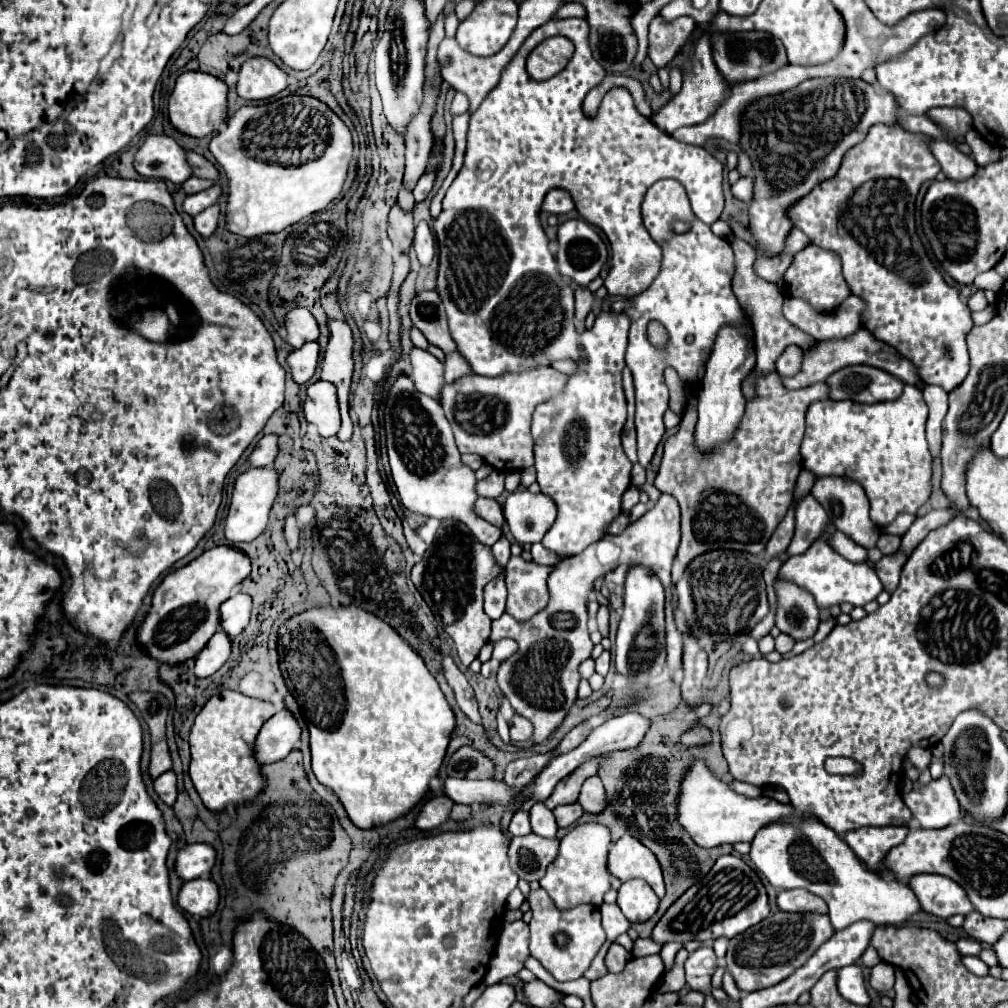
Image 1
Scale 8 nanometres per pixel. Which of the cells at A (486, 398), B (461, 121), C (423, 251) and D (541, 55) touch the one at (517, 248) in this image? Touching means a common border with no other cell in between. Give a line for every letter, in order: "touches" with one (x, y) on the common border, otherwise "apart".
A: touches (532, 419)
B: touches (467, 131)
C: touches (434, 237)
D: touches (543, 42)

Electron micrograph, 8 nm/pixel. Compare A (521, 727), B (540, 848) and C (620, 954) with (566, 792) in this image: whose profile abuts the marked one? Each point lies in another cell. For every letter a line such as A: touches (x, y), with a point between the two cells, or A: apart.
A: apart
B: apart
C: apart

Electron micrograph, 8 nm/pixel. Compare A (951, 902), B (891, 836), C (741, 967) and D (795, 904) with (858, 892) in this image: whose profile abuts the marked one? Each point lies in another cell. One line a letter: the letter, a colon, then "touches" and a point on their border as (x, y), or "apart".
A: touches (915, 896)
B: touches (864, 863)
C: touches (831, 923)
D: touches (811, 893)

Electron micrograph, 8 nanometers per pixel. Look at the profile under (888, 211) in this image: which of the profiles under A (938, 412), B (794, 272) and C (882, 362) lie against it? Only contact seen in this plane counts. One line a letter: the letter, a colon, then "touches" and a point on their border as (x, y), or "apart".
A: touches (939, 387)
B: touches (839, 261)
C: touches (895, 350)

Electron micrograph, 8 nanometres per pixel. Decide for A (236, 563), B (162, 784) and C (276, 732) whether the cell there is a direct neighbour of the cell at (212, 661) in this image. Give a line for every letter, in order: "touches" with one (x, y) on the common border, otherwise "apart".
A: touches (205, 644)
B: apart
C: apart

